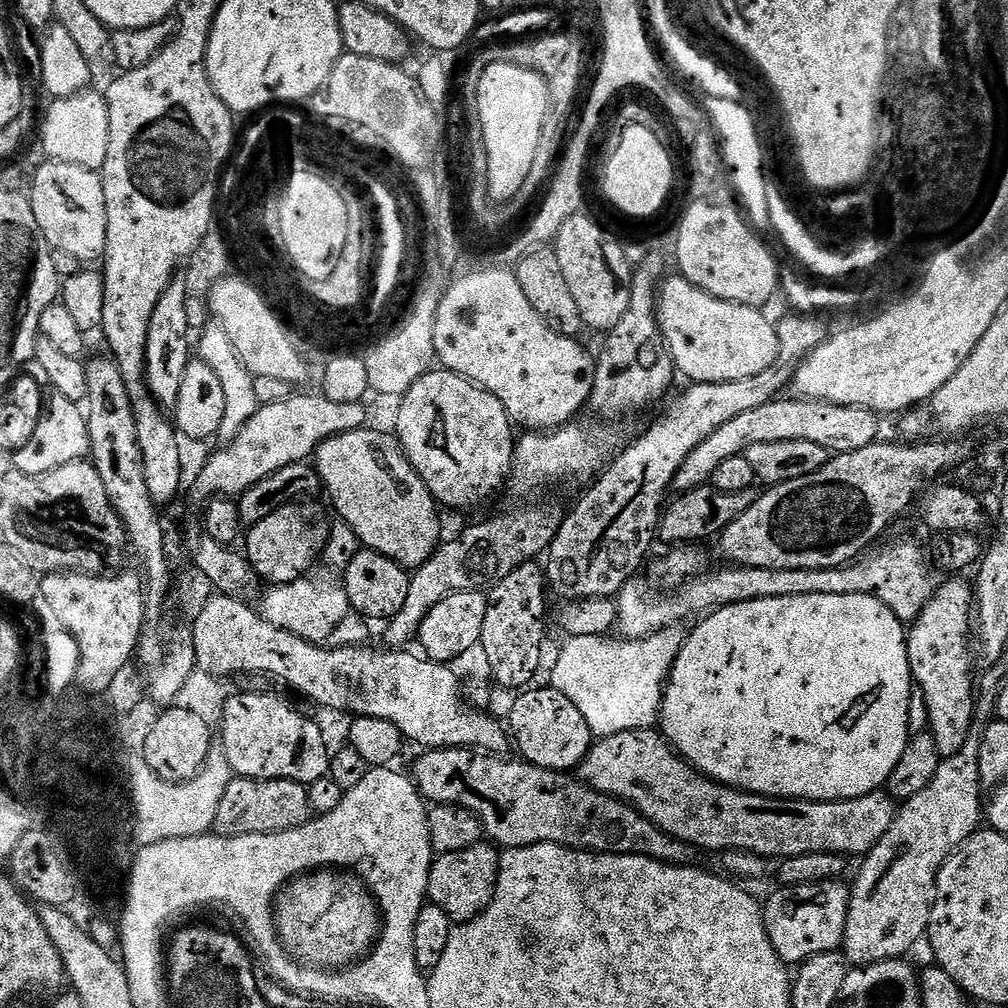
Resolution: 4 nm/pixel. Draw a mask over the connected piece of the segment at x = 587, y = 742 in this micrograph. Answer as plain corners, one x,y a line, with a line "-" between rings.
551,686
535,688
521,691
516,696
520,697
512,704
512,713
506,719
511,739
520,747
520,752
524,755
521,757
527,763
536,768
567,773
579,766
587,756
588,749
594,743
592,731
590,726
586,726
586,718
578,714
578,706
574,706
566,694

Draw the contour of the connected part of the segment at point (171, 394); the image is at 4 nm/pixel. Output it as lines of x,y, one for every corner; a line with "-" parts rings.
173,282
169,284
150,318
150,326
148,327
148,347
145,350
146,383
153,399
164,410
175,409
182,390
182,378
186,374
186,366
190,359
190,353
188,353
190,329
187,324
186,300
184,283

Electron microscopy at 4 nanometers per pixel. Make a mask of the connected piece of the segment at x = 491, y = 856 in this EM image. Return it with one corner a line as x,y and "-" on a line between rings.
481,842
472,848
442,853
432,862
428,900
444,910
453,922
475,920
492,902
500,873
500,852
487,843

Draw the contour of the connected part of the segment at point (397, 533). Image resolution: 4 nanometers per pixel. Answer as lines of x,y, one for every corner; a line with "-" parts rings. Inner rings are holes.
365,426
341,436
332,436
325,440
314,453
314,467
320,475
323,491
332,499
331,507
341,516
343,523
354,530
365,549
382,554
387,560
394,561
408,570
416,570
427,563
441,543
440,516
436,513
437,501
428,487
419,478
415,478
411,469
404,472
396,470
396,460
400,458
396,451
397,441
384,432
371,432

